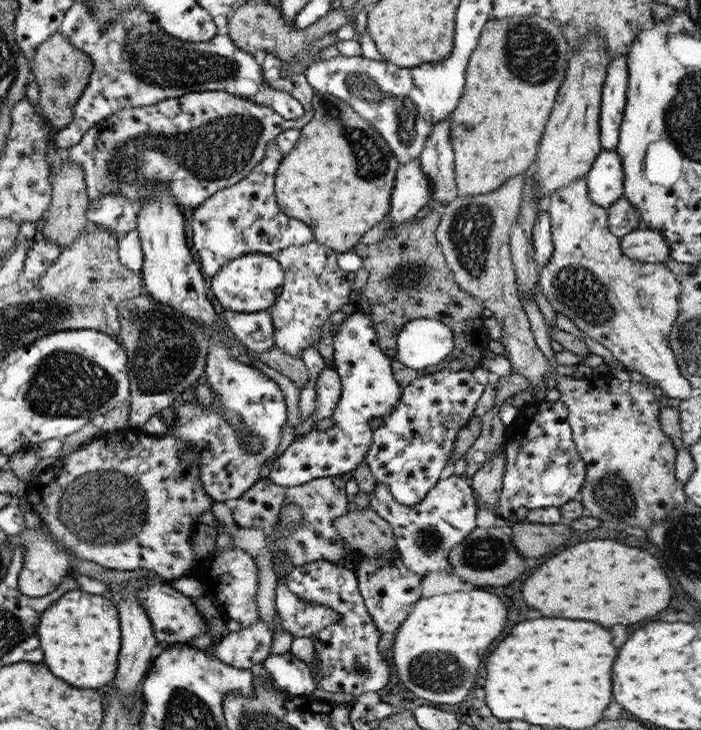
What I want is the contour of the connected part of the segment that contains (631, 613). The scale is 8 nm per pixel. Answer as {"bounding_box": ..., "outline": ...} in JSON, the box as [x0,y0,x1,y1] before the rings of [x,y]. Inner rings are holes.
{"bounding_box":[522,540,674,626],"outline":[[[590,540],[580,542],[556,556],[552,556],[546,564],[542,564],[522,586],[522,594],[528,606],[540,610],[546,618],[570,616],[570,620],[592,620],[600,626],[614,626],[614,624],[636,624],[644,618],[652,618],[662,612],[674,592],[672,584],[662,570],[660,562],[650,556],[650,552],[624,546],[614,540]]]}

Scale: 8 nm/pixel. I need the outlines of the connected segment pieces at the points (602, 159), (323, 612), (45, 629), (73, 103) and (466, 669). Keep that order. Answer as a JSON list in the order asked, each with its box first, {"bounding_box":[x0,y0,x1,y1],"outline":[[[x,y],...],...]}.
[{"bounding_box":[588,149,624,207],"outline":[[[602,149],[588,172],[589,198],[597,206],[610,207],[624,195],[624,168],[616,149]]]},{"bounding_box":[276,581,338,639],"outline":[[[280,581],[276,591],[276,614],[278,624],[288,630],[293,639],[312,637],[314,633],[338,621],[338,614],[318,602],[309,602],[296,596],[284,581]]]},{"bounding_box":[37,590,120,688],"outline":[[[70,590],[58,599],[58,604],[51,604],[41,615],[37,632],[42,632],[42,648],[46,648],[46,664],[62,676],[62,680],[70,680],[70,684],[78,684],[78,688],[102,688],[110,684],[118,670],[118,650],[120,650],[120,624],[118,624],[116,604],[108,597],[90,592]]]},{"bounding_box":[32,31,94,131],"outline":[[[56,31],[44,43],[38,45],[38,50],[34,51],[33,62],[32,79],[38,84],[44,117],[50,120],[52,127],[60,131],[69,126],[76,115],[77,103],[92,78],[94,68],[92,57],[82,49],[74,47],[66,36]]]},{"bounding_box":[394,587,508,705],"outline":[[[467,587],[460,591],[420,597],[410,616],[395,632],[394,666],[400,687],[430,703],[455,705],[474,691],[478,668],[490,646],[506,630],[508,608],[489,591]]]}]

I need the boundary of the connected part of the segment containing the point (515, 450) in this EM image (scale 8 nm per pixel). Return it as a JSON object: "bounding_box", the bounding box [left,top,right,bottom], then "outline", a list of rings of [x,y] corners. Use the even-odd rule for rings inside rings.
{"bounding_box":[499,401,586,525],"outline":[[[534,401],[519,411],[517,418],[506,426],[506,470],[499,498],[499,512],[506,525],[525,522],[530,511],[548,507],[560,507],[578,498],[586,480],[586,465],[574,445],[572,427],[568,423],[569,410],[562,401]]]}

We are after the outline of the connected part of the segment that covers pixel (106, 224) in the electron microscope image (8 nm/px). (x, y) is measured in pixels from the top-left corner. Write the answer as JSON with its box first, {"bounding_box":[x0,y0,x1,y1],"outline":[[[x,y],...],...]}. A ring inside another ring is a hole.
{"bounding_box":[86,192,137,239],"outline":[[[119,192],[94,198],[86,208],[90,224],[114,232],[119,239],[137,228],[137,211],[137,206]]]}

